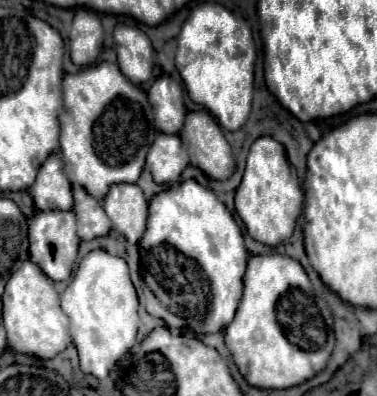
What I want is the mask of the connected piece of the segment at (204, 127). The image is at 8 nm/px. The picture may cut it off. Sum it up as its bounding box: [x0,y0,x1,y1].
[180,111,232,181]

